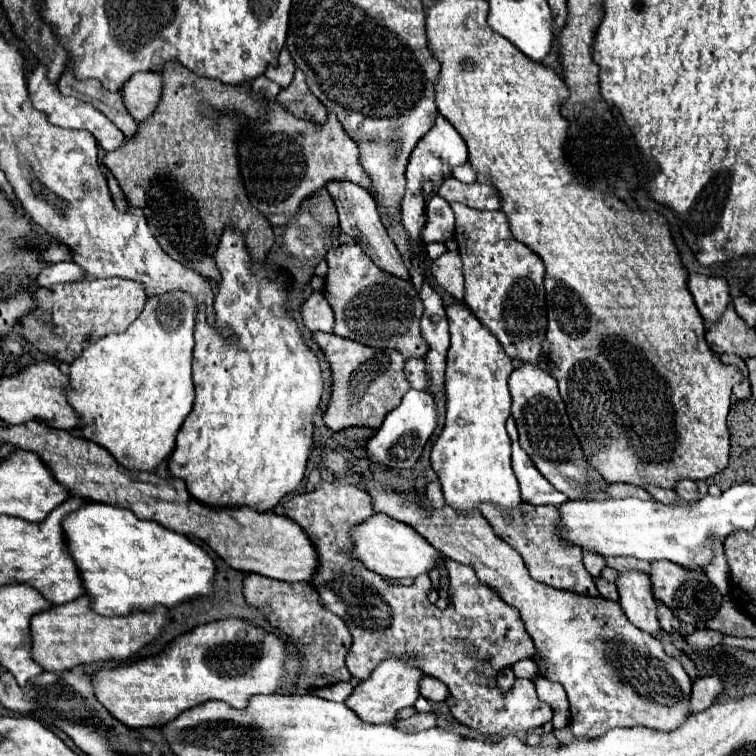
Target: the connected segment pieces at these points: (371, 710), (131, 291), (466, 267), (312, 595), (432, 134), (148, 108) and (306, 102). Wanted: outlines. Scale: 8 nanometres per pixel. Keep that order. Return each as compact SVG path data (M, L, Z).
M387 657L381 661L375 671L369 675L367 681L359 683L353 691L353 695L347 699L347 707L351 707L363 721L367 723L389 723L395 721L395 713L403 707L411 707L419 697L419 683L425 677L425 673L419 667L413 667L413 657L409 657L409 663L405 657Z
M107 277L107 279L85 279L77 283L59 283L51 287L39 287L35 291L35 301L41 309L49 309L53 321L51 331L43 323L39 323L39 317L27 315L21 319L23 335L29 343L33 343L39 351L51 355L57 361L71 363L81 355L85 347L95 343L97 339L109 335L109 333L121 333L125 331L133 319L143 311L147 293L143 283L119 279L119 277Z
M457 201L449 205L457 221L455 239L463 259L465 305L489 327L509 357L537 363L547 331L543 261L527 245L513 239L503 211L479 211Z
M247 575L243 581L243 595L249 605L255 605L273 627L287 633L297 645L299 653L303 655L303 667L299 677L301 689L315 691L351 679L345 667L345 655L351 647L351 633L337 615L321 607L319 595L307 581L287 583L271 577Z
M437 113L435 127L413 149L413 153L409 157L407 173L405 173L407 175L407 189L405 189L405 195L401 199L401 217L403 217L403 225L409 233L409 237L413 241L419 241L419 229L423 227L423 223L427 219L427 213L425 213L427 201L441 187L443 179L451 177L453 167L463 165L463 163L467 163L467 145L465 145L465 141L459 137L459 133L453 129L453 125Z
M155 71L135 73L125 81L125 87L121 89L123 105L137 121L147 119L155 111L159 95L161 95L161 75Z
M301 69L295 71L293 83L279 91L277 101L281 105L285 105L295 117L301 117L301 119L307 119L313 123L325 123L325 119L327 119L325 105L311 93Z

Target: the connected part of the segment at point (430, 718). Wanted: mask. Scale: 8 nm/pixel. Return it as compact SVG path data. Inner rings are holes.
M415 713L409 719L395 721L395 725L397 727L403 727L409 733L417 733L417 731L425 731L425 729L435 727L437 725L437 715L435 713Z

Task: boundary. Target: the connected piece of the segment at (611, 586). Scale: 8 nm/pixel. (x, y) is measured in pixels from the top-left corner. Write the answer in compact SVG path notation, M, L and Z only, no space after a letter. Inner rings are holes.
M597 577L597 589L599 589L601 597L617 601L617 587L615 587L615 583L609 583L603 577Z

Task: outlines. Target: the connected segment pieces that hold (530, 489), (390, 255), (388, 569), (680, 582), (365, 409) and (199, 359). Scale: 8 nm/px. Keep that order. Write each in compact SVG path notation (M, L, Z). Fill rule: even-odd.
M513 441L513 473L519 481L521 499L525 503L561 507L565 501L569 501L567 495L559 493L555 487L551 487L551 483L547 483L547 479L543 479L517 441Z
M329 183L327 185L327 191L331 193L335 205L337 205L337 213L339 213L339 221L341 221L341 229L343 233L347 233L349 237L353 237L359 247L375 261L375 265L379 265L383 271L391 273L391 275L397 275L397 277L403 277L403 279L409 279L409 273L397 253L397 247L393 245L393 241L389 239L385 227L381 225L381 219L379 219L379 213L377 213L377 205L375 205L375 199L371 197L371 193L363 187L357 187L353 183Z
M373 513L363 523L357 523L351 529L351 541L353 541L353 559L361 561L369 571L387 577L415 579L417 575L427 573L431 567L441 563L443 559L443 555L433 545L429 545L427 539L421 537L413 527L383 513Z
M653 561L651 563L651 587L657 601L663 601L679 621L683 623L707 623L721 605L721 593L707 579L703 571L687 571L671 561Z
M315 333L313 339L325 351L333 373L333 393L323 415L325 425L331 431L341 431L347 427L379 429L387 413L399 405L405 391L411 387L403 373L403 355L395 349L371 349L335 333Z
M227 227L221 235L219 247L213 255L217 269L221 273L221 281L217 283L217 293L215 293L215 325L209 325L205 319L205 307L197 309L197 321L195 321L195 349L193 349L193 385L195 385L195 405L191 415L185 419L185 423L181 425L179 433L177 433L177 445L175 451L169 459L169 473L173 477L179 477L185 481L189 493L199 499L201 503L207 505L221 505L221 507L237 507L237 505L245 505L251 507L253 511L271 511L287 493L295 491L305 475L307 469L307 459L309 453L313 449L313 419L317 415L319 409L319 401L325 393L325 379L323 379L323 371L321 371L321 363L319 357L315 355L313 349L309 349L309 345L305 343L297 321L291 317L291 313L287 311L289 307L289 289L291 289L291 281L271 281L271 275L275 271L273 265L269 265L267 261L251 261L249 249L245 245L245 237L239 229L235 227ZM219 329L231 329L233 335L231 337L223 337Z

